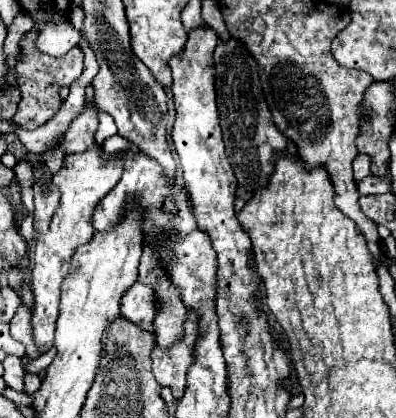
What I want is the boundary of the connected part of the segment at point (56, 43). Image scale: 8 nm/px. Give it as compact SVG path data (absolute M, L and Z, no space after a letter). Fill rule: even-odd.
M47 20L39 34L37 34L37 48L49 56L63 56L67 54L71 48L79 44L81 34L73 28L73 24L69 20L63 20L59 24L54 24L51 20Z

